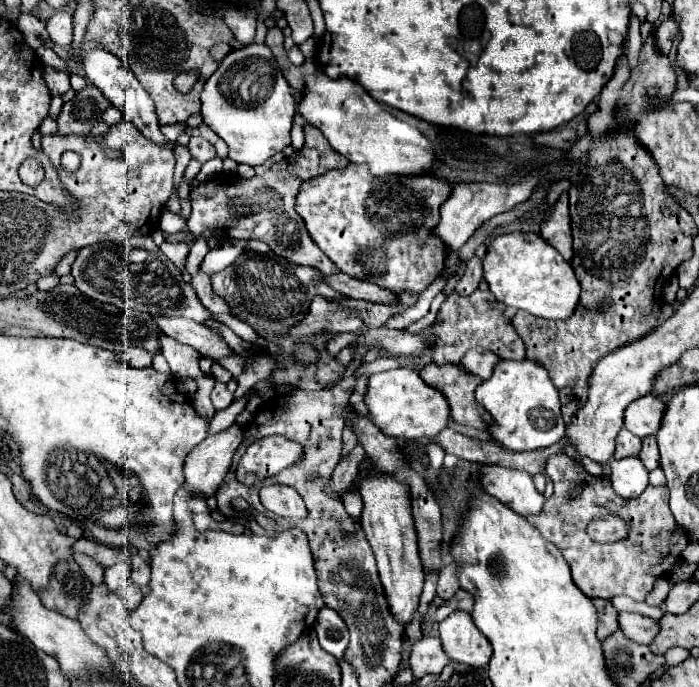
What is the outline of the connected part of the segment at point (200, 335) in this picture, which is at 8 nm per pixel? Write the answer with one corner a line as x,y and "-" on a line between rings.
153,314
151,318
161,332
179,340
181,344
195,348
203,356
209,356
215,360
215,358
231,354
229,346
223,342
221,334
209,330
203,324
197,324
189,318
175,318
175,316
165,316
165,314

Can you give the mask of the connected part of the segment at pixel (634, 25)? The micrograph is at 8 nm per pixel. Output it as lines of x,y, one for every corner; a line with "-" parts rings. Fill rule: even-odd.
631,14
629,18
629,32
627,32
627,60
631,66
635,66
635,60
639,56
639,48
643,44
643,38
639,34
639,18

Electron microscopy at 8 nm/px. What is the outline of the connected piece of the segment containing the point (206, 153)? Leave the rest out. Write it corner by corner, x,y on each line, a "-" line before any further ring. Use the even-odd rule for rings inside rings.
191,136
189,150
191,150
193,158
197,158
201,164
205,164
205,162
209,162
209,160
213,160
217,156
215,148
205,138
199,138
199,136

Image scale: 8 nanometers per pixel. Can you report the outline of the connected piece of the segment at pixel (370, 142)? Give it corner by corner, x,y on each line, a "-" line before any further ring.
321,74
321,78
319,76
305,76
303,78
303,90
301,90
299,104
297,104
297,114
307,124
311,124
317,130
321,130
323,138
331,144
331,148
335,152
345,156
349,162
369,164
369,170
375,176
419,174
419,172
427,172
429,166
435,162
435,154
433,154
431,142
415,126
411,126
409,122
399,122
397,118
393,118
379,102
375,102
357,82
353,82
347,76
341,76
337,80
331,80
325,74

